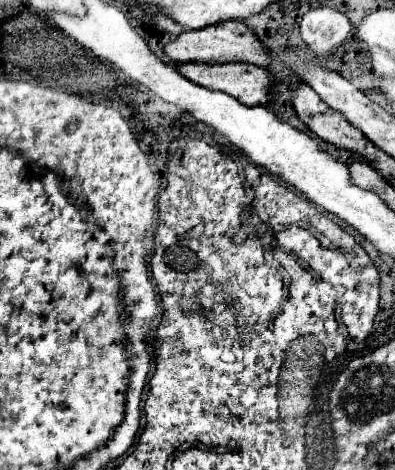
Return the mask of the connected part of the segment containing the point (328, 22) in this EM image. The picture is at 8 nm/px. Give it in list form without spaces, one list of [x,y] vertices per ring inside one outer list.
[[[330,7],[312,9],[300,21],[302,39],[316,55],[336,49],[348,37],[350,29],[348,17]]]

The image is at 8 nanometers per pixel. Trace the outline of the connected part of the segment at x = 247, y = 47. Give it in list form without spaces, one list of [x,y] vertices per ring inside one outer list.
[[[226,21],[226,23],[218,23],[218,25],[210,25],[204,27],[200,31],[184,31],[178,39],[170,41],[164,47],[166,55],[172,59],[172,63],[228,63],[228,61],[248,61],[260,67],[268,67],[270,59],[268,59],[268,49],[262,45],[262,41],[256,37],[256,33],[244,23],[244,21]]]

